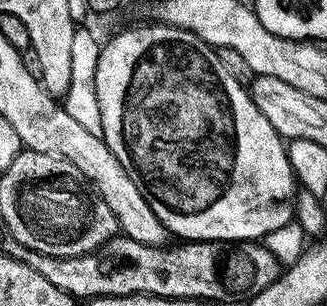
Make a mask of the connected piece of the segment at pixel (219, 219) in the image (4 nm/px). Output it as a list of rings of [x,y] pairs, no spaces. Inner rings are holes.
[[[161,25],[149,26],[122,31],[110,44],[107,42],[103,46],[100,65],[96,69],[96,93],[100,97],[101,137],[134,179],[144,198],[147,199],[147,204],[155,211],[156,217],[167,227],[171,236],[179,235],[179,240],[219,245],[262,241],[268,235],[295,222],[294,204],[300,184],[290,164],[290,153],[282,136],[276,133],[276,129],[272,129],[272,121],[268,121],[268,117],[260,113],[260,109],[254,103],[253,94],[227,72],[225,66],[220,63],[215,48],[208,46],[204,40],[197,39],[184,29]]]

